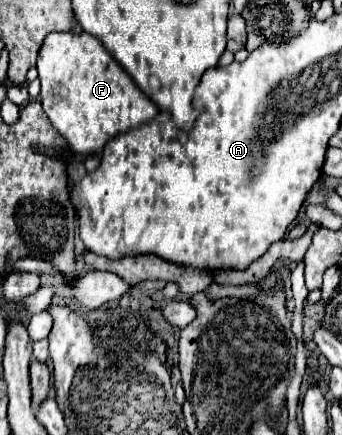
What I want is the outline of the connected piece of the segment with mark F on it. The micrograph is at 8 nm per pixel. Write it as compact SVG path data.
M50 33L38 51L38 79L42 85L40 103L52 127L66 139L74 155L94 155L120 133L132 131L144 123L150 123L158 107L136 87L136 83L126 75L124 69L108 55L102 43L88 33Z

